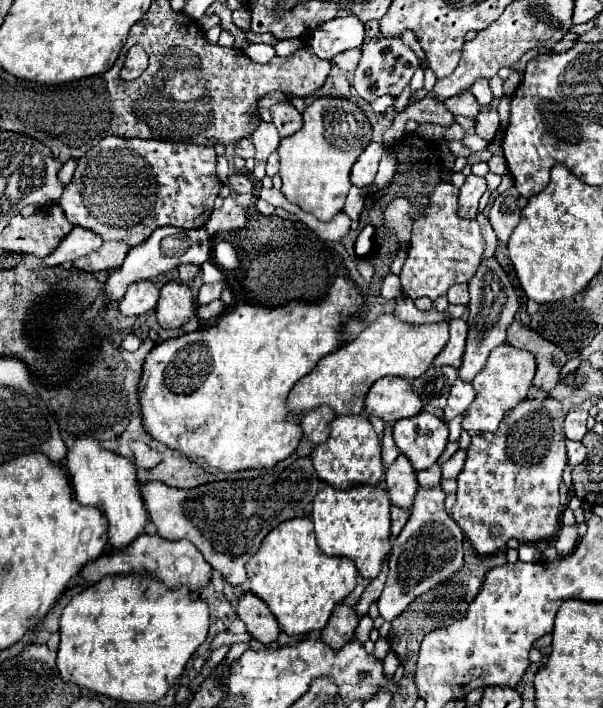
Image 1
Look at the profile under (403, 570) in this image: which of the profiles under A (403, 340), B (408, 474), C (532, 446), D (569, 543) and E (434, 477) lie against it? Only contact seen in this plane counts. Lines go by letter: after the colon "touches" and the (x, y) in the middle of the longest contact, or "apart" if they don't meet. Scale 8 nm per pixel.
A: apart
B: touches (414, 498)
C: touches (458, 526)
D: apart
E: touches (429, 488)

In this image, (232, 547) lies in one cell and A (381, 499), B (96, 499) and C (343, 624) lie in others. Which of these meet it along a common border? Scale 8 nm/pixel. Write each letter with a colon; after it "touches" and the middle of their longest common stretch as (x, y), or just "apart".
A: touches (317, 492)
B: touches (143, 502)
C: apart

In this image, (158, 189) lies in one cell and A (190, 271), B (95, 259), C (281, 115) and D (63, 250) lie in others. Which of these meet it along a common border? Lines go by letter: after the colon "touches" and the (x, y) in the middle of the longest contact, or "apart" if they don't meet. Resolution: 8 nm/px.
A: apart
B: touches (120, 240)
C: apart
D: touches (90, 230)

